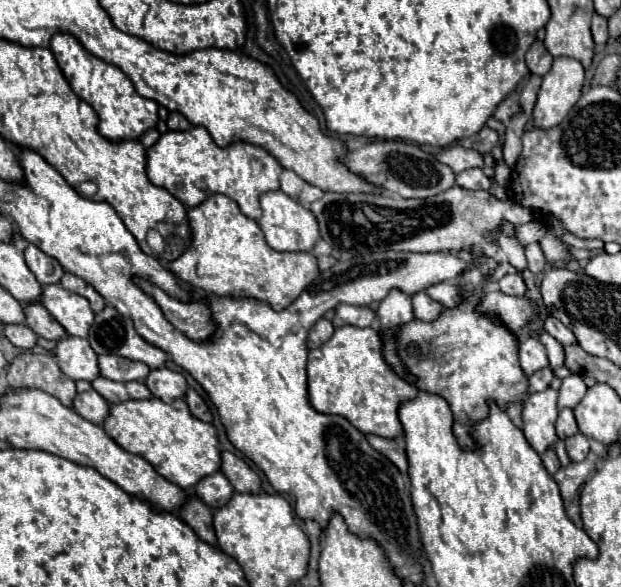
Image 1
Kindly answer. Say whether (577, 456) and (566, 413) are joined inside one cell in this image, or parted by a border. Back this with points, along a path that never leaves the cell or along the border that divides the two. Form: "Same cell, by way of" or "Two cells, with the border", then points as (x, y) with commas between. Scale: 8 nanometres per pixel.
Two cells, with the border (564, 441), (567, 438), (570, 438), (571, 436), (574, 436), (575, 434), (579, 433)

